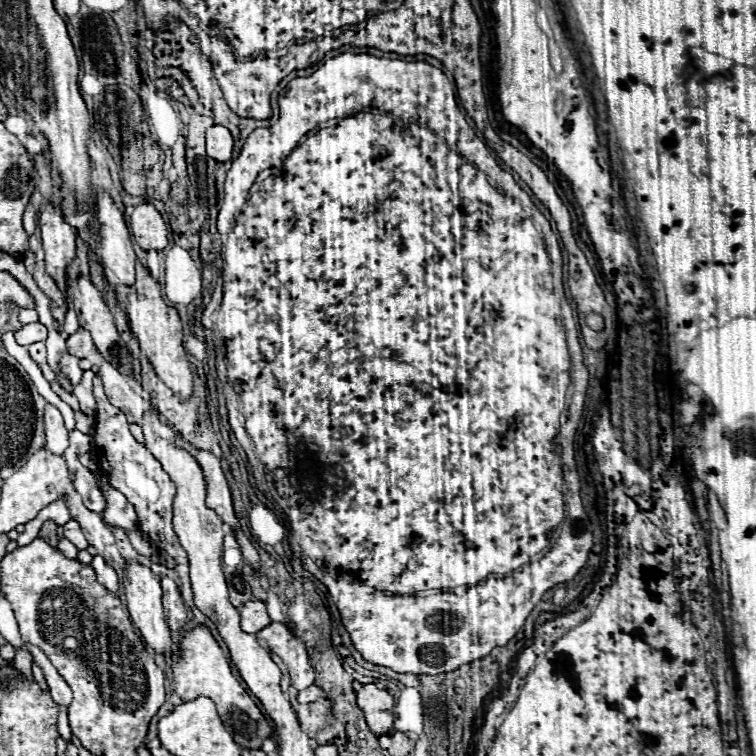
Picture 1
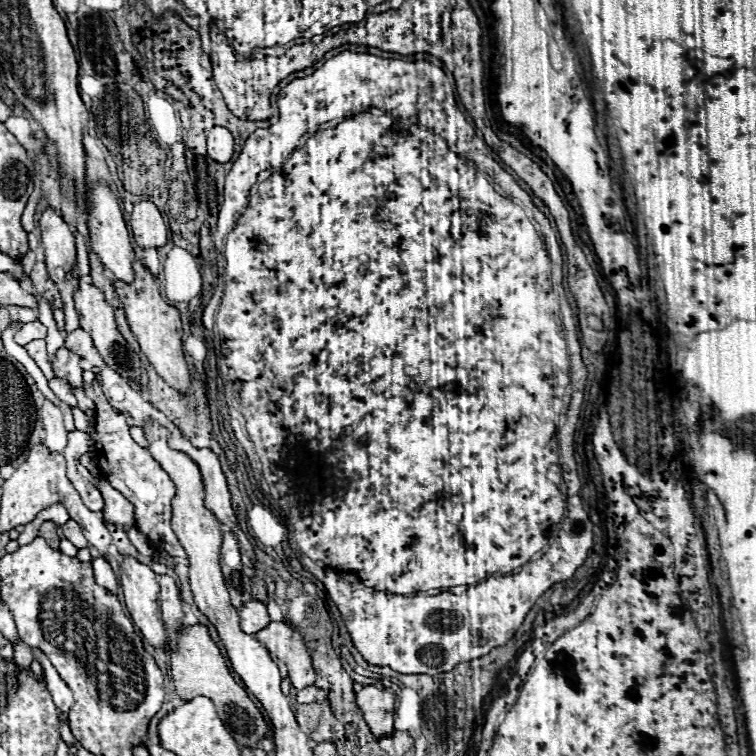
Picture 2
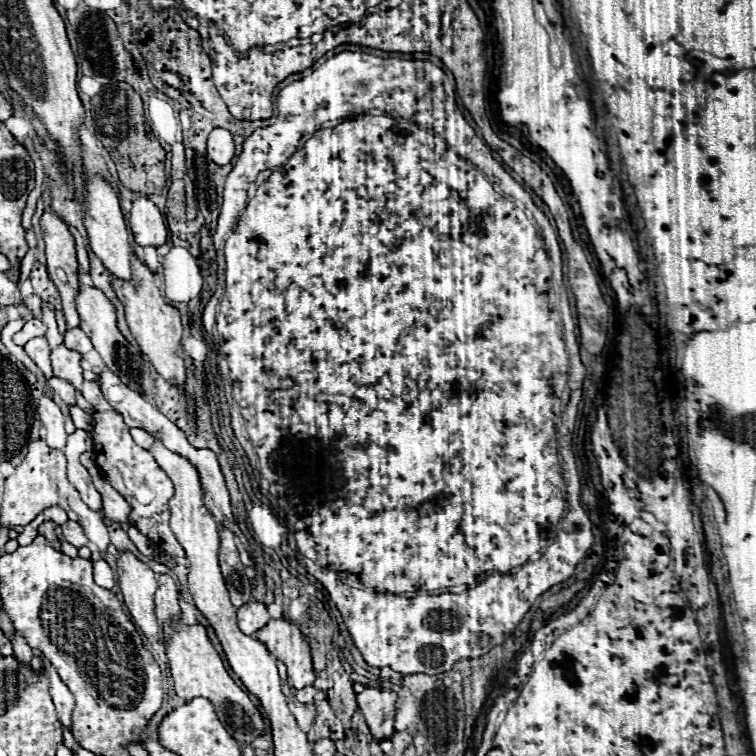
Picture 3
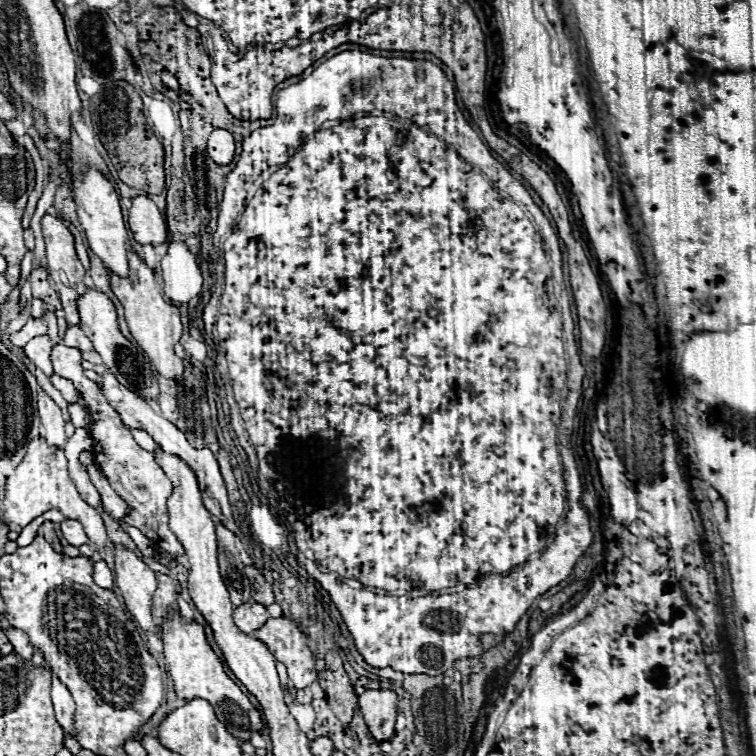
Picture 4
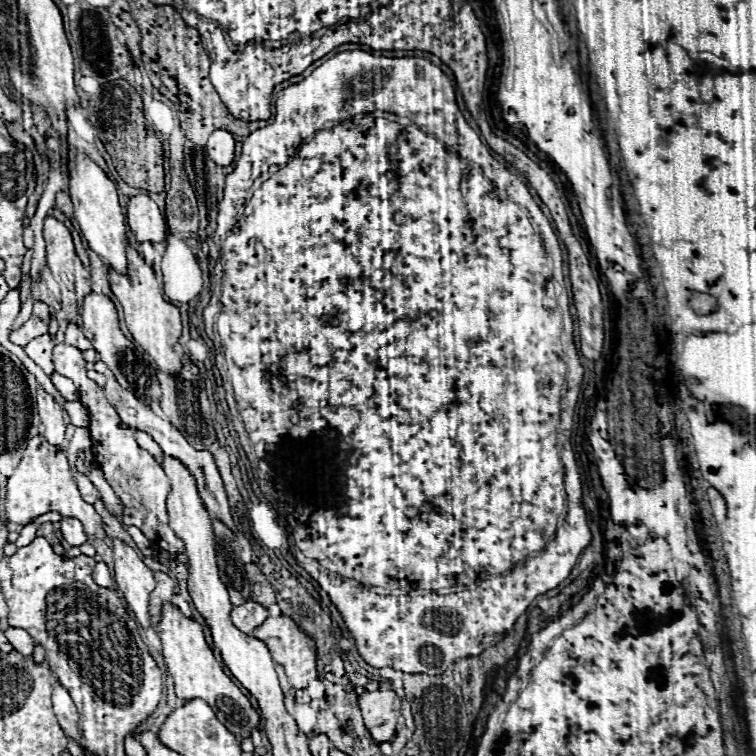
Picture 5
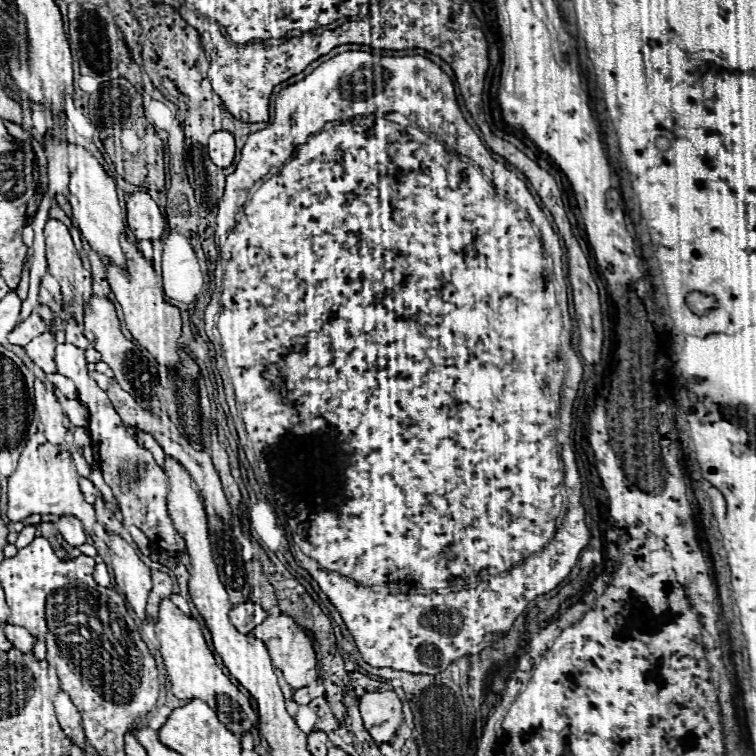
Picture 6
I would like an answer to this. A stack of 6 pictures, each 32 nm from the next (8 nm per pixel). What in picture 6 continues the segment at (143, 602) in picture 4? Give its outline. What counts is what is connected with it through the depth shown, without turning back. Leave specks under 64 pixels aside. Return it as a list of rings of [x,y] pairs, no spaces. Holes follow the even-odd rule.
[[[110,534],[110,560],[116,584],[140,620],[146,618],[146,600],[152,588],[150,568],[138,558],[136,550],[116,534]]]

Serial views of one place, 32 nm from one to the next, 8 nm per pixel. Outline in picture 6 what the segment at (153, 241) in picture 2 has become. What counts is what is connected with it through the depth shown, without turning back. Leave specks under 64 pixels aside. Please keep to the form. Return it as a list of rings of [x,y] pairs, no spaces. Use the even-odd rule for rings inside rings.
[[[136,192],[126,200],[126,220],[138,240],[158,240],[166,230],[166,220],[156,202],[146,192]]]

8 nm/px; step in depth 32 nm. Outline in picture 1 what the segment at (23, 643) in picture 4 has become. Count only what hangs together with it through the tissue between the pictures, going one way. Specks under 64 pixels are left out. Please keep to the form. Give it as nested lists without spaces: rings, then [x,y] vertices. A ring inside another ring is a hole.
[[[22,646],[22,648],[16,650],[16,656],[14,656],[12,664],[18,668],[20,674],[24,674],[26,678],[32,678],[32,670],[30,670],[30,666],[32,666],[32,656],[30,656],[30,652],[28,652],[26,646]]]

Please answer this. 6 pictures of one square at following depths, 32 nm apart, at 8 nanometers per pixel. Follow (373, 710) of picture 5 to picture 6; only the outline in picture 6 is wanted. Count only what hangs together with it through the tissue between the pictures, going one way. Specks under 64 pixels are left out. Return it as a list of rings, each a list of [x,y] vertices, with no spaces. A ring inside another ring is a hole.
[[[392,690],[366,692],[360,698],[360,714],[366,730],[378,744],[390,742],[402,724],[402,704]]]

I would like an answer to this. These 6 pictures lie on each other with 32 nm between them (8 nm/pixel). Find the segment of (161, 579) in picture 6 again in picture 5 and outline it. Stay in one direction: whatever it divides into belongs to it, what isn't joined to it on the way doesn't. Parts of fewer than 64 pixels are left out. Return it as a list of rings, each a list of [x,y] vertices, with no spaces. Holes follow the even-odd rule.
[[[154,572],[154,580],[156,580],[156,588],[150,594],[150,604],[148,604],[148,612],[152,616],[152,622],[156,624],[160,620],[160,610],[162,604],[168,602],[174,596],[174,582],[168,574],[164,572]]]

